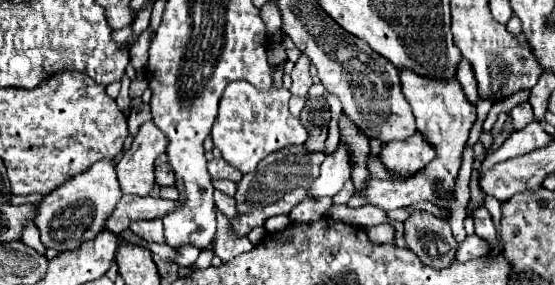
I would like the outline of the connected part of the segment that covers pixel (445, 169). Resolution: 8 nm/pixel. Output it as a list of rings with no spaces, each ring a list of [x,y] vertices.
[[[400,72],[400,80],[402,80],[402,92],[414,110],[418,132],[436,150],[436,156],[416,176],[408,178],[406,182],[402,182],[398,186],[390,186],[388,180],[378,180],[378,178],[368,180],[366,196],[372,206],[378,206],[382,210],[406,208],[406,206],[422,202],[422,200],[428,200],[428,202],[436,204],[438,208],[446,210],[448,204],[444,200],[444,194],[454,194],[454,182],[456,182],[456,176],[460,170],[462,150],[464,150],[464,144],[468,142],[470,128],[476,122],[476,108],[464,96],[458,80],[444,80],[444,82],[428,80],[424,76],[416,76],[414,72]]]

